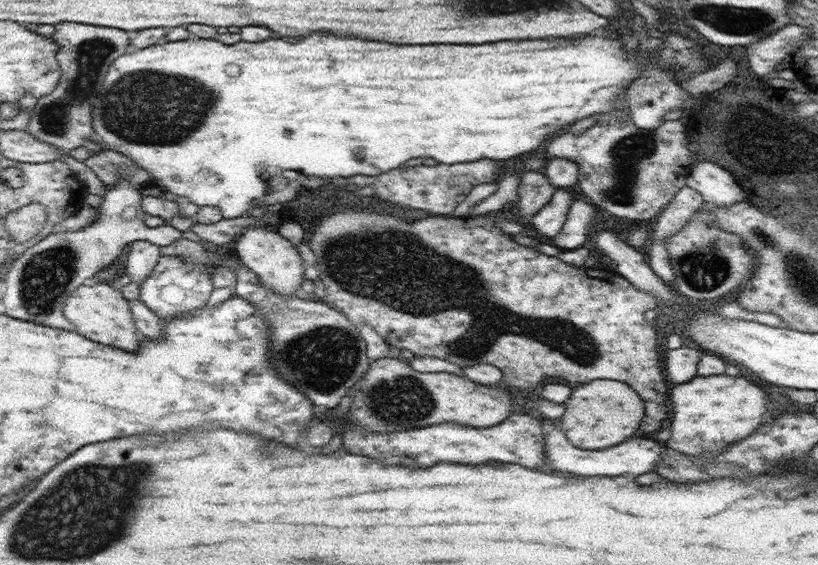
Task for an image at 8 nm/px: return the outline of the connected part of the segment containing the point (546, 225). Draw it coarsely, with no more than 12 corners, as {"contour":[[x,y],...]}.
{"contour":[[557,189],[550,202],[532,216],[532,228],[556,236],[574,198]]}

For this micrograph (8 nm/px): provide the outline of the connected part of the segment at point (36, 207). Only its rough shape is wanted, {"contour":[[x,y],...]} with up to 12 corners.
{"contour":[[31,203],[9,212],[5,229],[18,244],[36,236],[46,208]]}

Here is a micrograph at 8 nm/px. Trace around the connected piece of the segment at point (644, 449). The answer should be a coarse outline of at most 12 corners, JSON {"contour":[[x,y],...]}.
{"contour":[[562,430],[545,435],[554,470],[584,476],[654,472],[659,441],[636,438],[604,450],[574,448]]}

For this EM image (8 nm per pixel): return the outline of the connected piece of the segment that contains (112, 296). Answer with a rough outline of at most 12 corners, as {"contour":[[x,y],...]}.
{"contour":[[110,283],[80,285],[63,313],[94,342],[136,352],[129,301]]}

